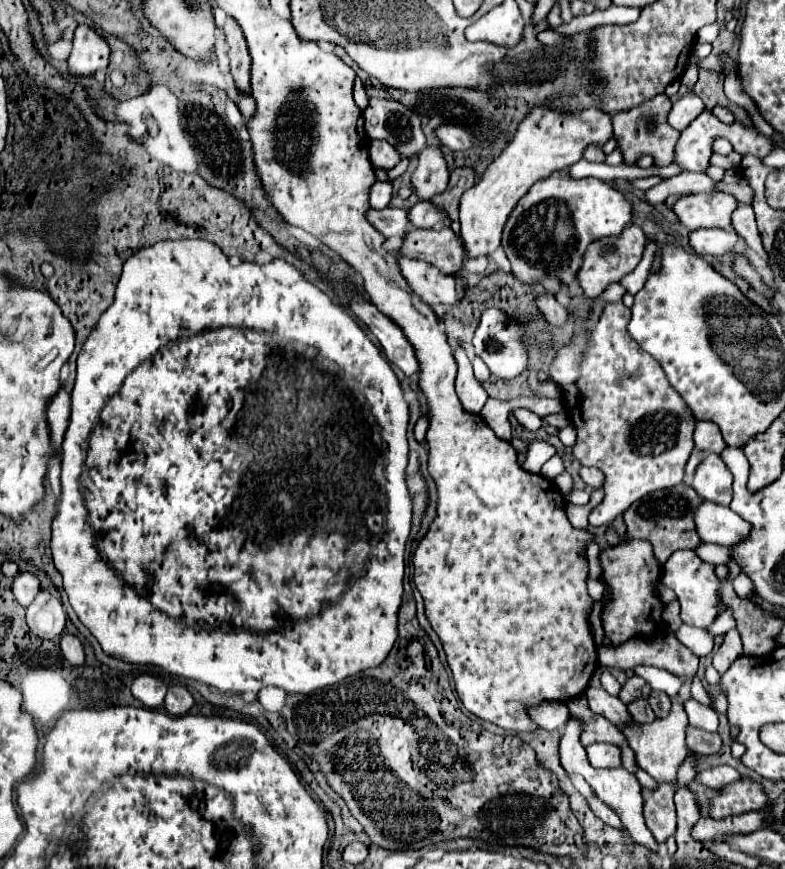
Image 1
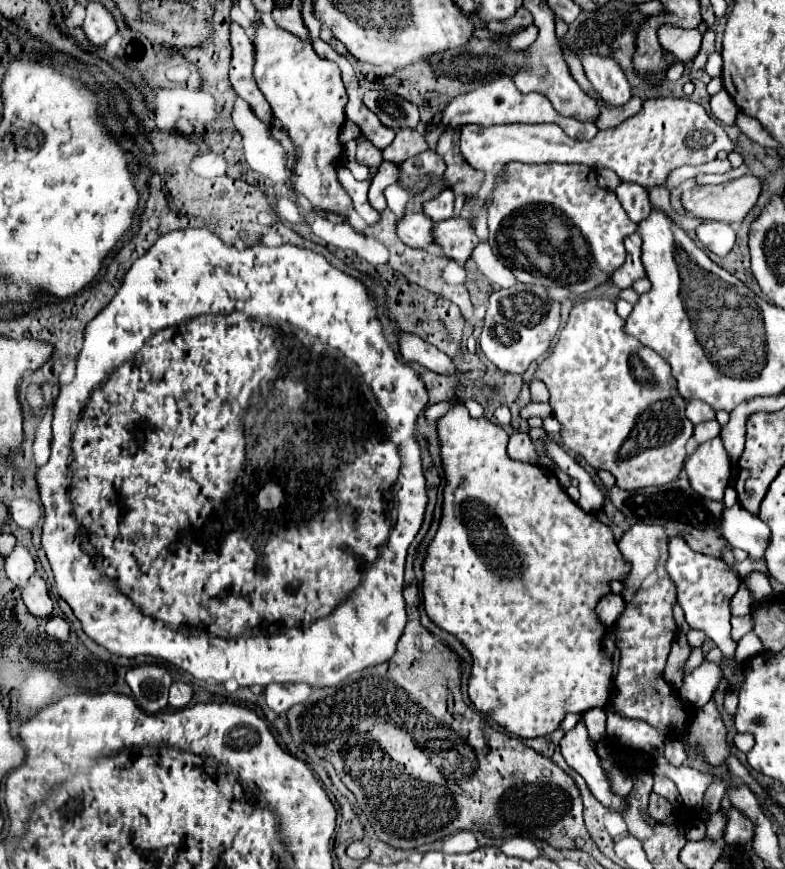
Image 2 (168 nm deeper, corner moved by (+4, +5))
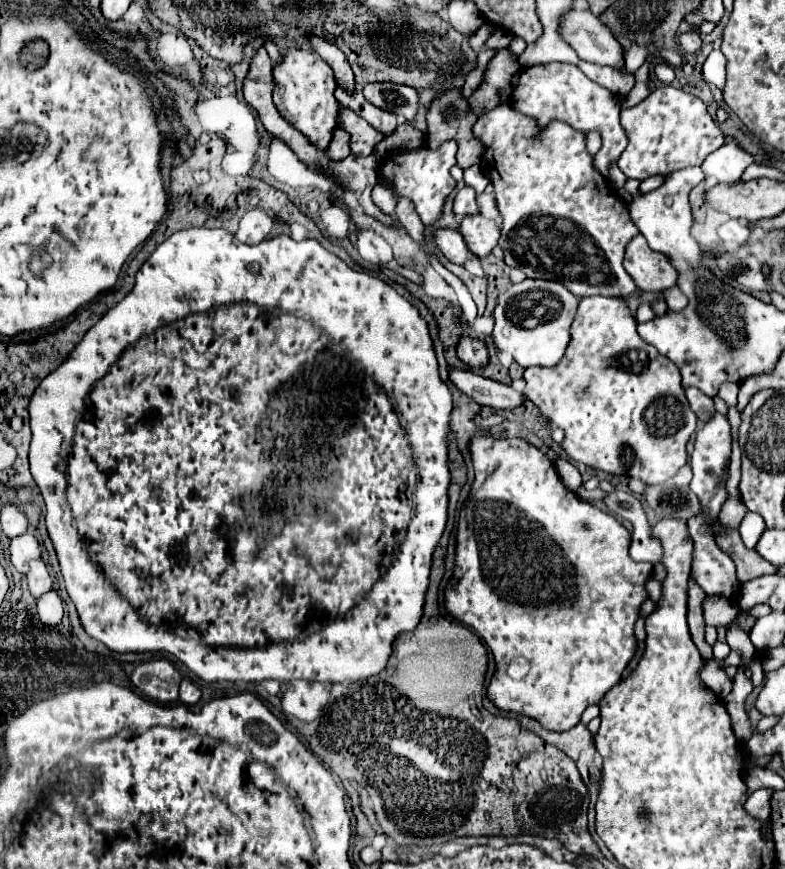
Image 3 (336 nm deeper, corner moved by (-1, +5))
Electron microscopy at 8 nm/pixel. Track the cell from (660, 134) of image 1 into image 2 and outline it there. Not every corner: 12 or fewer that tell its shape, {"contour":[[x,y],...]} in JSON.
{"contour":[[584,57],[584,73],[610,107],[630,101],[628,81],[614,61]]}

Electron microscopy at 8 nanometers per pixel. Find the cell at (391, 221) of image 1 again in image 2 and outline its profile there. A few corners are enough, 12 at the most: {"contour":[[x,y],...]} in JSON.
{"contour":[[404,213],[396,221],[400,241],[426,247],[432,221],[424,213]]}

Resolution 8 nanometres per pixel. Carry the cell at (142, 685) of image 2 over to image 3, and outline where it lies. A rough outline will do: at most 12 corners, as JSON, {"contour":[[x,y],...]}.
{"contour":[[167,659],[133,671],[133,685],[151,701],[179,699],[179,671]]}

